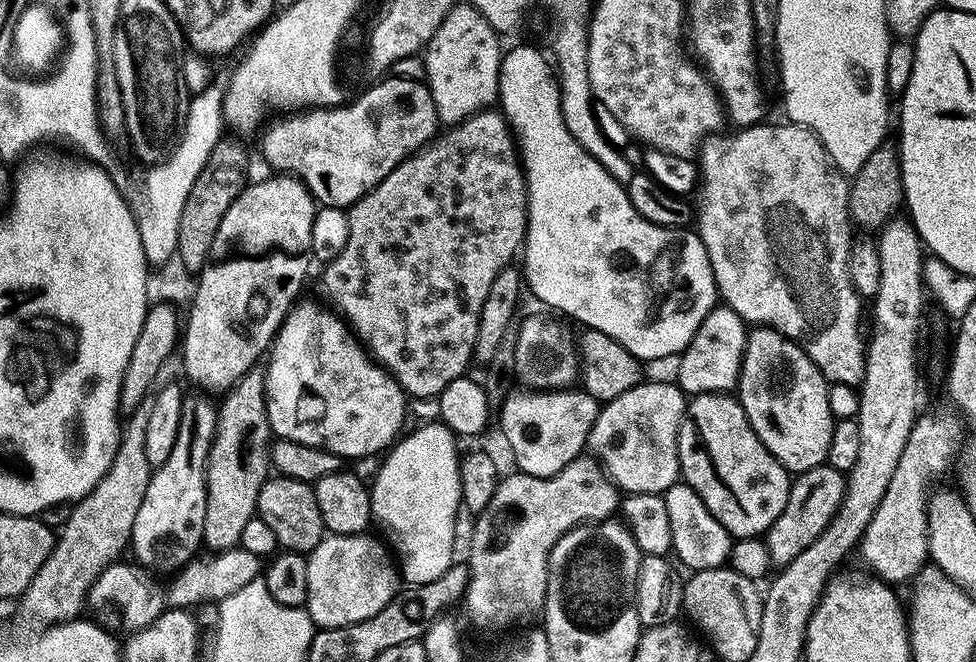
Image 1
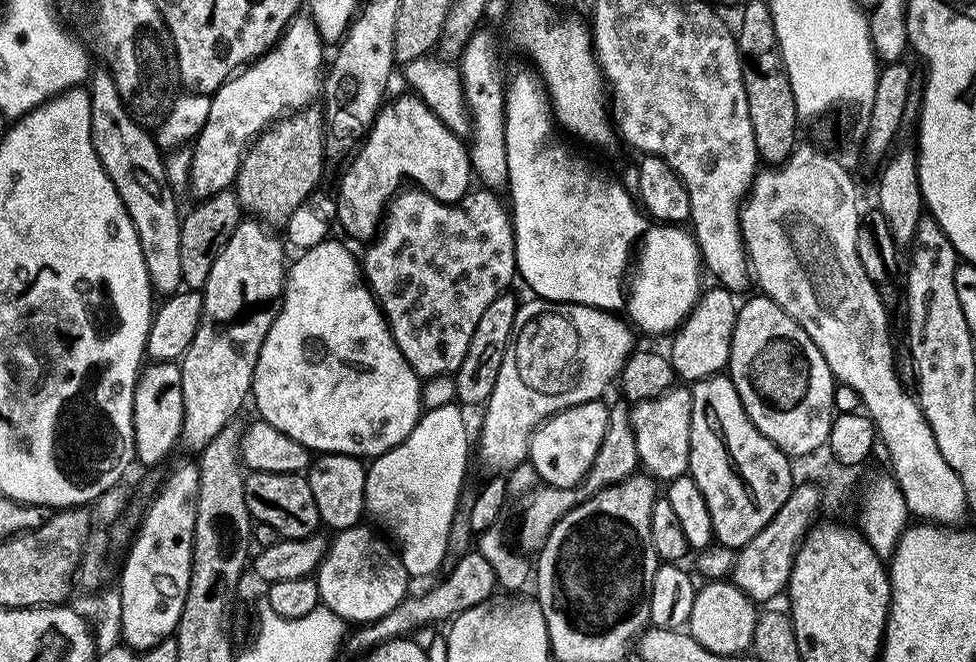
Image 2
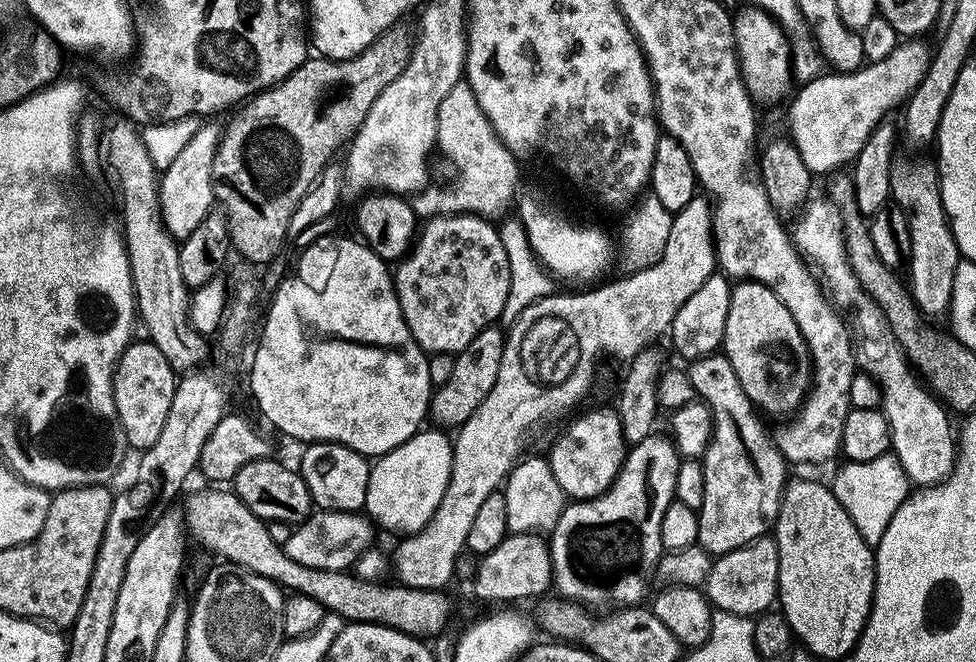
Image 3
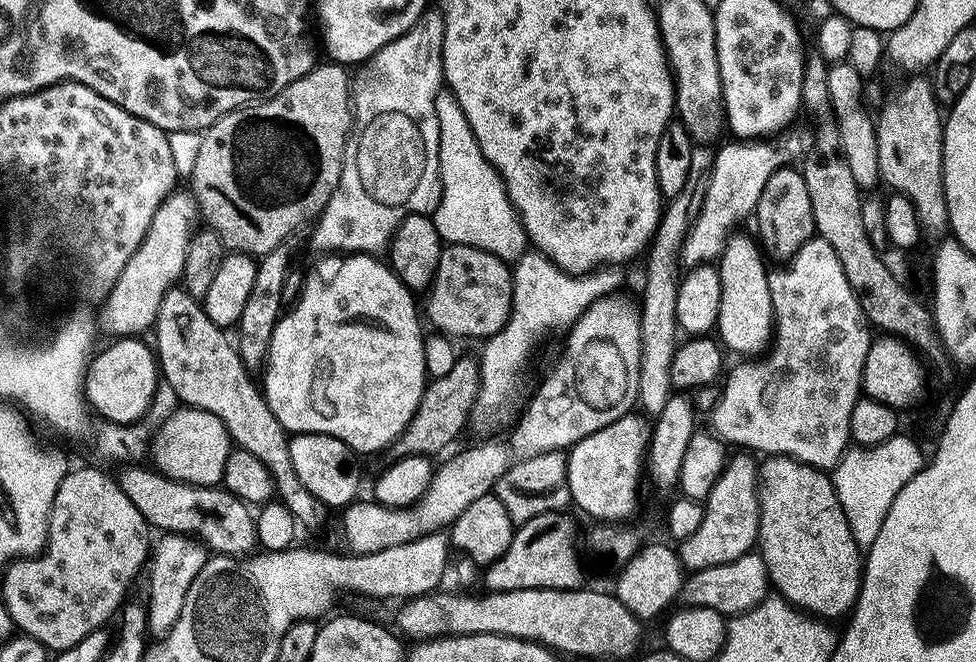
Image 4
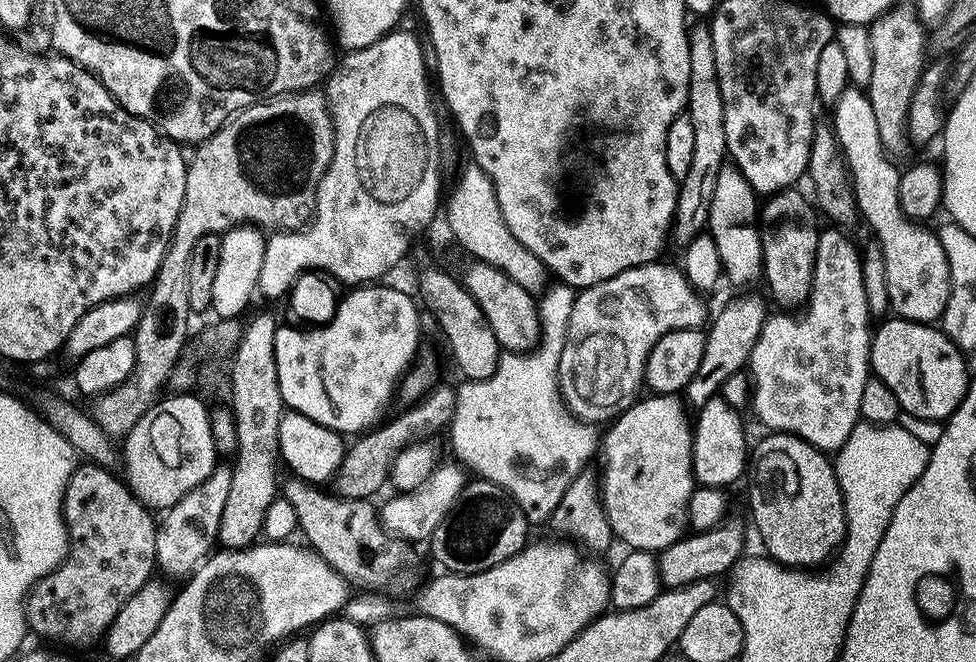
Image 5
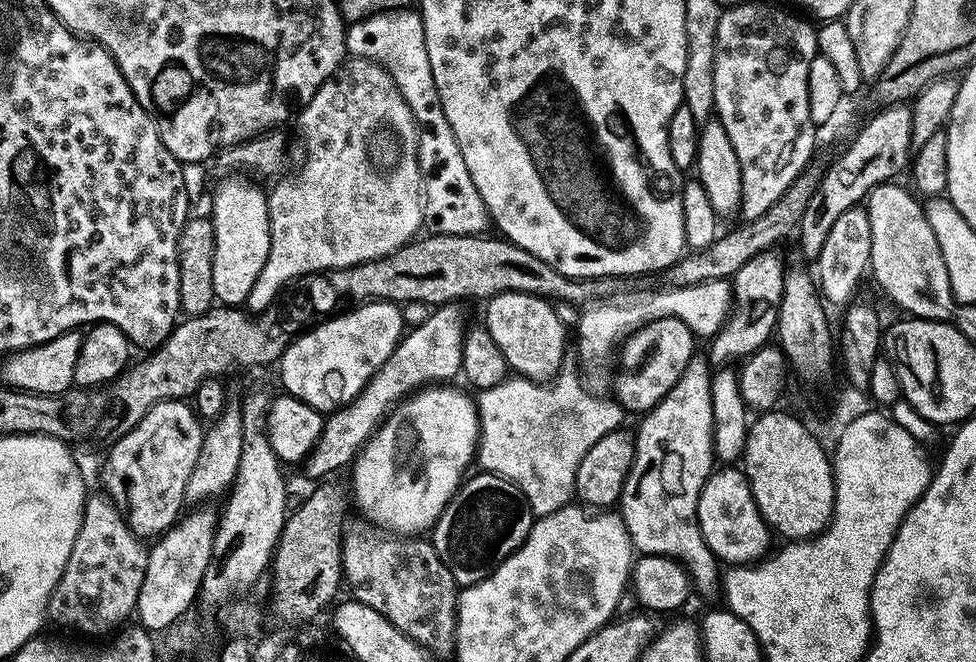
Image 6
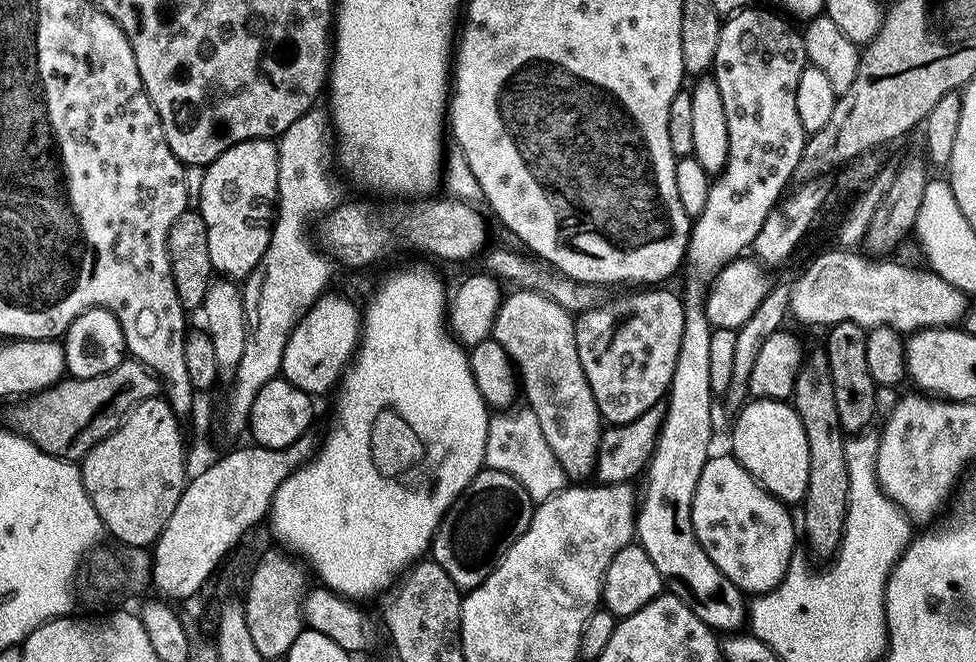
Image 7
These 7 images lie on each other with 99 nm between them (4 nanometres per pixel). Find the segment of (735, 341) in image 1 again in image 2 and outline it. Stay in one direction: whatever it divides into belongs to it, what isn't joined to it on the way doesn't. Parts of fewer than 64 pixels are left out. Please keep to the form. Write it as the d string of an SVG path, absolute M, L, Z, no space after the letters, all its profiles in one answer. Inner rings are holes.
M715 286L703 293L696 301L691 314L685 318L683 324L676 329L672 340L672 354L670 361L675 375L684 382L695 382L723 373L730 358L730 342L736 325L738 300L731 296L729 289Z

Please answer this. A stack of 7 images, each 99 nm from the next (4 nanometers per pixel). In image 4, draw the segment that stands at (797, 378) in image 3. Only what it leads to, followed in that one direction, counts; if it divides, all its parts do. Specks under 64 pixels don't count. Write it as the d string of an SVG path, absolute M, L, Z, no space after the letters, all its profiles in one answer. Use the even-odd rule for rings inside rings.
M729 235L724 252L718 261L722 298L718 302L715 331L720 332L719 343L729 353L737 352L740 358L756 358L774 339L772 299L768 285L769 269L764 268L764 262L760 258L761 245L751 235L750 237L736 235Z

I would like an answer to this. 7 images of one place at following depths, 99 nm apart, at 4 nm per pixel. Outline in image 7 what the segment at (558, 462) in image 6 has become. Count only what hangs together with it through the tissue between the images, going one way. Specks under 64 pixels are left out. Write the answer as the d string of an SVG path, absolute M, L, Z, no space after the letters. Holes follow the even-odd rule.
M508 410L503 414L493 415L496 417L493 420L491 417L487 421L482 449L485 460L483 463L489 468L513 476L528 491L533 502L548 500L551 496L564 491L566 487L564 471L558 464L558 458L554 458L554 450L550 450L546 442L535 413L531 410L516 411Z

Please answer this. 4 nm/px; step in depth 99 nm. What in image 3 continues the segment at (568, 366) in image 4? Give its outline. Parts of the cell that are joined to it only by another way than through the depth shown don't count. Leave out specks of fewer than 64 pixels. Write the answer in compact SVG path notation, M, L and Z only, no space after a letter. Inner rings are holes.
M313 511L302 523L291 529L282 545L284 553L294 562L314 570L343 572L351 569L357 557L369 549L374 524L367 515L360 512Z

